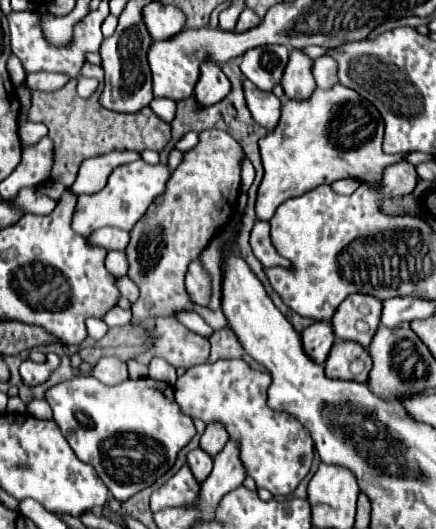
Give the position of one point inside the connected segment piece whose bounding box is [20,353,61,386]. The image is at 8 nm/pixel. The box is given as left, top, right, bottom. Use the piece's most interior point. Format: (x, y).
(32, 373)

